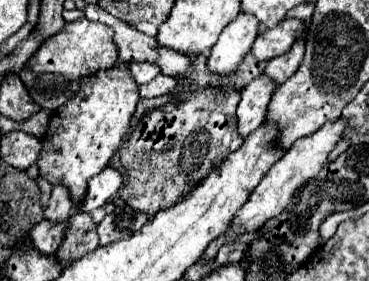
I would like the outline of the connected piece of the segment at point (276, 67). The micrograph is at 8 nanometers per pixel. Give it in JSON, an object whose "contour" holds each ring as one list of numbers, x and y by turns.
{"contour":[[304,40,296,42,288,54,282,54,280,58,272,58,264,70,264,76,268,76,276,84,284,84,300,66,304,56]]}

